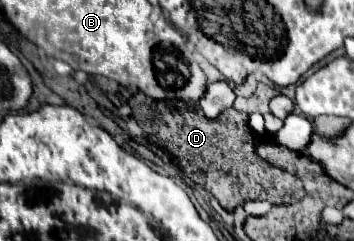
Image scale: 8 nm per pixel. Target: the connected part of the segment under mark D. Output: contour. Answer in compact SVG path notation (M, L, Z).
M142 92L134 94L128 100L128 106L132 108L132 116L140 124L140 128L144 132L156 132L158 144L174 160L182 162L182 164L178 164L180 170L188 178L190 178L190 172L194 172L194 182L204 184L214 194L214 198L220 202L220 206L224 206L228 212L232 212L238 204L242 204L246 200L268 200L272 204L294 204L304 198L304 186L296 176L270 166L254 152L254 134L248 128L246 114L230 108L224 114L220 114L218 118L208 120L208 118L204 118L204 112L196 104L188 104L184 100L152 100L152 98L144 96Z

